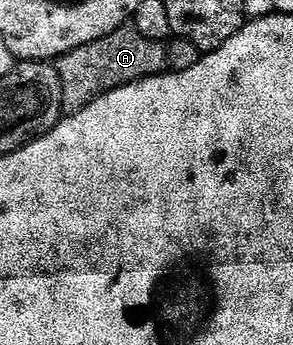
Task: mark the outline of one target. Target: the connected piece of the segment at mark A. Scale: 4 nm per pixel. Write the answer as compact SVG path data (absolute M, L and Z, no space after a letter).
M134 25L119 27L114 29L114 33L106 33L106 37L90 41L90 45L78 45L78 49L55 60L54 66L62 89L60 106L68 113L81 111L86 109L86 105L114 89L165 74L167 65L164 43L142 37L142 33L138 33Z

